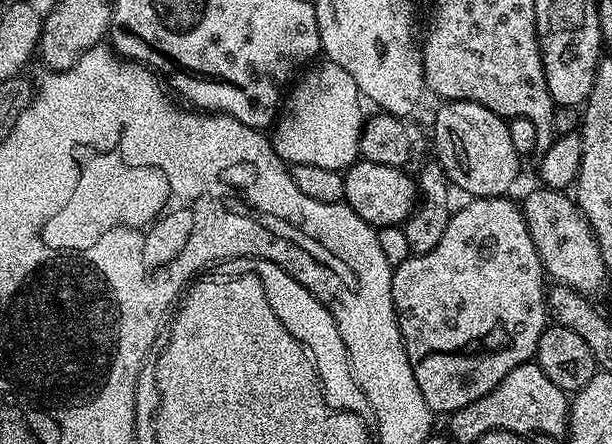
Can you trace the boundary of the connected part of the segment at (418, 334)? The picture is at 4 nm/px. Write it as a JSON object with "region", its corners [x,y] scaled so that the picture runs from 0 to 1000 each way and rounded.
{"region":[[[825,441],[766,450],[766,457],[748,482],[745,475],[735,489],[717,550],[711,550],[711,559],[704,559],[704,568],[675,572],[665,586],[658,586],[658,595],[642,601],[639,676],[645,694],[652,748],[662,768],[665,811],[672,811],[672,838],[678,838],[678,856],[685,856],[685,883],[691,883],[691,901],[698,901],[703,926],[729,923],[729,928],[739,928],[753,921],[755,914],[765,914],[778,896],[789,894],[797,878],[806,878],[819,860],[819,849],[828,838],[835,838],[835,829],[866,813],[877,795],[881,757],[891,745],[894,732],[894,671],[887,660],[887,644],[884,653],[882,631],[877,628],[877,615],[886,615],[887,601],[874,550],[864,529],[853,475],[846,466],[843,473],[830,455],[832,450]]]}

